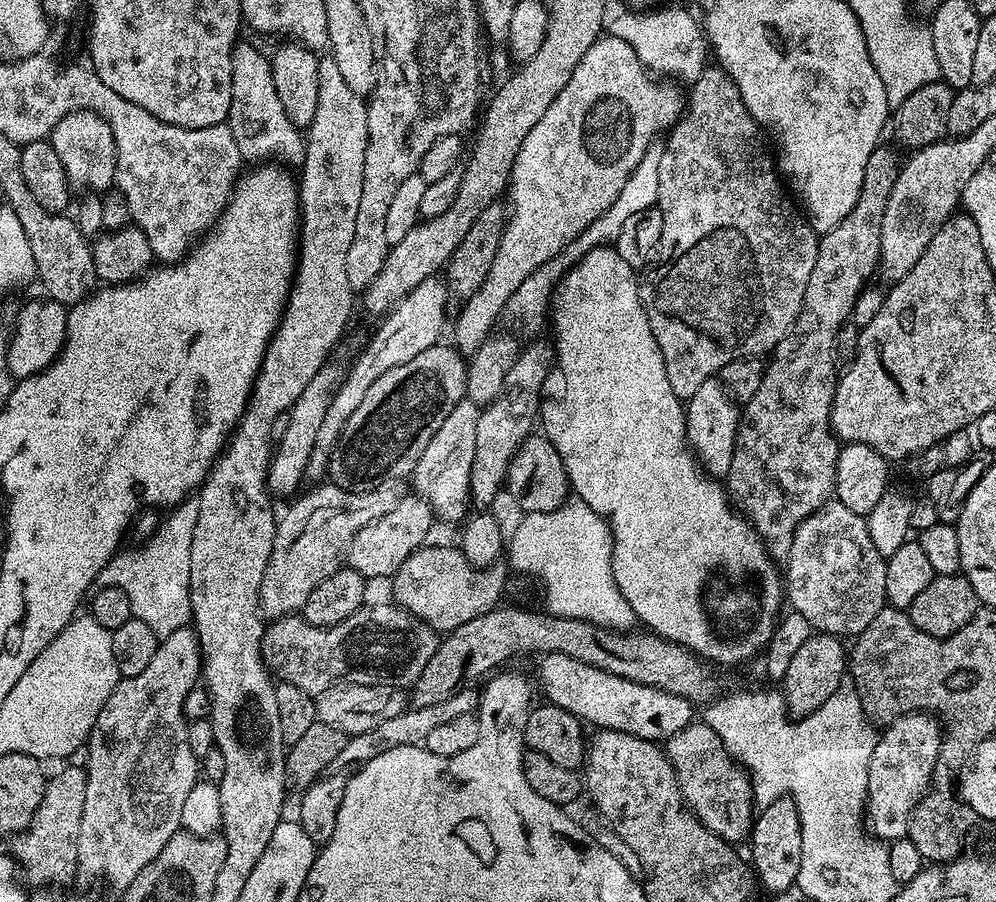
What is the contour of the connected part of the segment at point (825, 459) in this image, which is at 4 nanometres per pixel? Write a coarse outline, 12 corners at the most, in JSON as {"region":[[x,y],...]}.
{"region":[[877,146],[742,408],[726,491],[773,558],[833,499],[834,337],[880,263]]}

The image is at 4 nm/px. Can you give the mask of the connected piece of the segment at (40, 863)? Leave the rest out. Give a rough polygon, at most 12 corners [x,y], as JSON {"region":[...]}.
{"region":[[87,771],[44,785],[10,855],[34,886],[78,872]]}

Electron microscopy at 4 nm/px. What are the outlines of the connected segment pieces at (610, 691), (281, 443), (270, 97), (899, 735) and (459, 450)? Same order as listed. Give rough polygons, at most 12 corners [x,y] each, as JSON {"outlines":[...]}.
{"outlines":[[[547,654],[547,703],[585,725],[667,741],[694,706],[570,654]],[[329,362],[287,411],[268,464],[268,490],[305,479],[322,418],[342,380]],[[232,51],[226,123],[247,161],[303,165],[306,140],[286,118],[271,59]],[[907,712],[870,754],[866,828],[907,837],[928,790],[940,721]],[[458,402],[410,477],[440,520],[465,519],[481,405]]]}

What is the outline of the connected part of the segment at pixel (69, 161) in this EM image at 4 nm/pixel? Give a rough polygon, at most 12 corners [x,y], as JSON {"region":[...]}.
{"region":[[96,112],[66,114],[50,143],[73,189],[116,178],[112,127]]}

